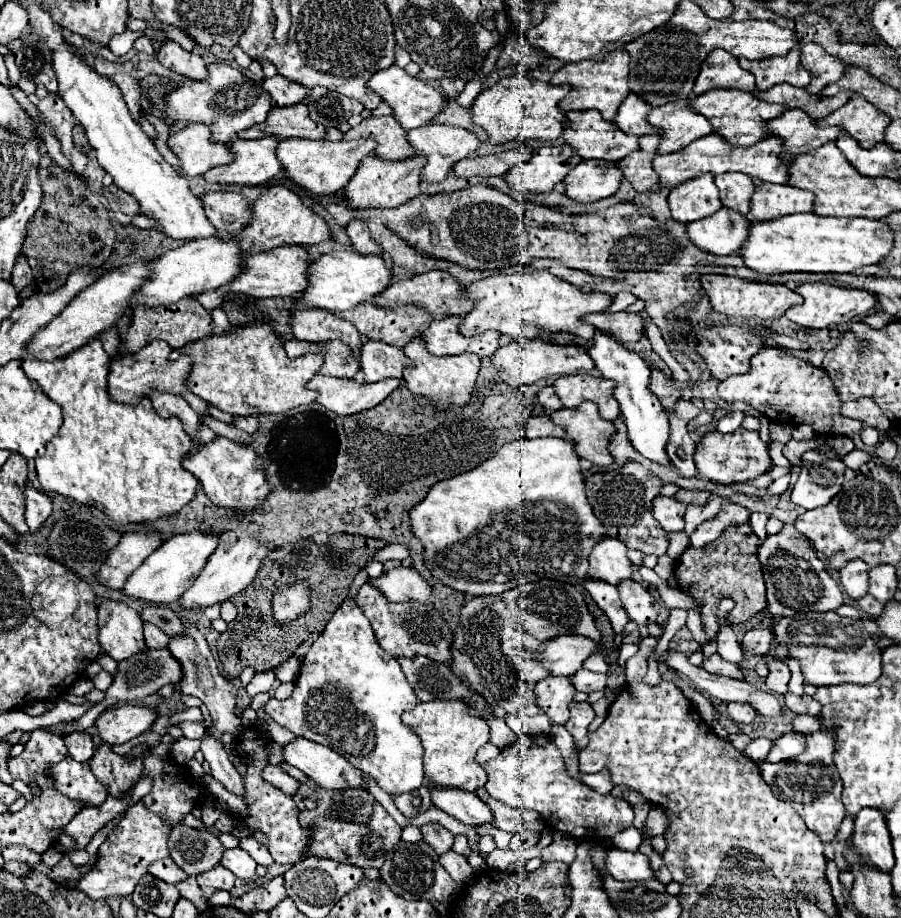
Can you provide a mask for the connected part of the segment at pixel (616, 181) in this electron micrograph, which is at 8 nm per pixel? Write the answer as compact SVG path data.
M582 160L564 178L564 194L580 204L612 196L620 188L622 172L616 164L600 160Z

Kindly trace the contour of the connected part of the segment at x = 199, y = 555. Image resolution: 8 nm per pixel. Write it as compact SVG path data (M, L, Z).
M190 532L188 536L172 536L170 540L162 542L160 548L150 554L142 566L138 566L122 586L122 592L134 600L144 600L148 604L170 604L176 602L178 596L194 582L194 576L206 564L210 552L214 552L218 544L218 536L206 536L204 532Z

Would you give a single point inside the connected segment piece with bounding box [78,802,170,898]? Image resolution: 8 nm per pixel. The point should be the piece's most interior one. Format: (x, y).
(140, 838)

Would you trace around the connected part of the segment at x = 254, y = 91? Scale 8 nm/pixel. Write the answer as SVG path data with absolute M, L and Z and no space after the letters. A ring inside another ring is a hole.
M210 64L206 80L186 80L176 90L164 96L166 120L170 124L206 124L210 128L210 142L228 144L240 130L246 130L254 124L266 120L270 112L270 96L258 82L250 80L238 68L230 64Z

